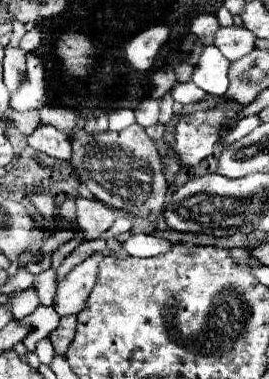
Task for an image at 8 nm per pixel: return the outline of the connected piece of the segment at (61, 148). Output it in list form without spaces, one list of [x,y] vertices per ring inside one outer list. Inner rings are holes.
[[[43,126],[37,128],[31,136],[27,136],[27,144],[47,156],[71,160],[71,142],[69,138],[59,130],[45,130]]]

